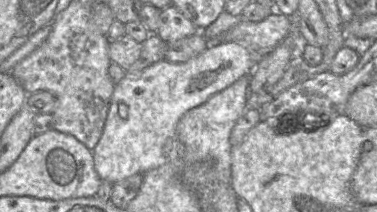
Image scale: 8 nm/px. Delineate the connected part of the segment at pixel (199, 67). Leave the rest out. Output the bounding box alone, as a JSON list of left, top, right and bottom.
[93,42,262,183]

